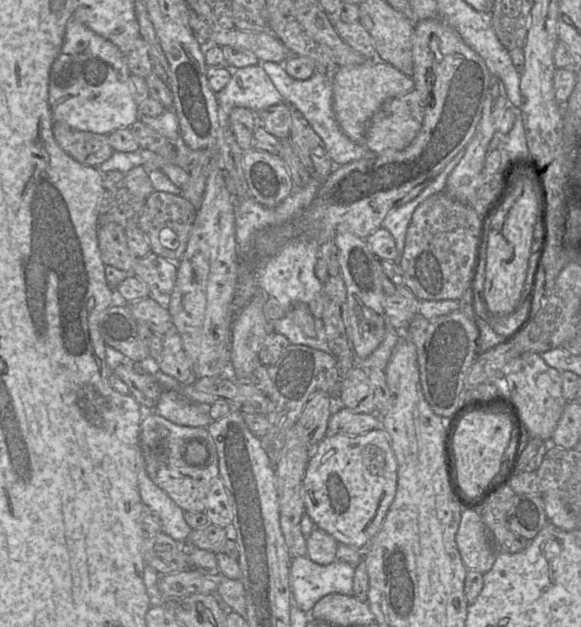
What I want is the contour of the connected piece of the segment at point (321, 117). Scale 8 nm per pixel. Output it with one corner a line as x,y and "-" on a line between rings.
259,62
270,80
282,96
283,102
299,111
315,133
322,139
334,165
343,166
355,161
375,156
363,144
353,142
341,130
333,110
333,82
322,74
315,72
308,80
297,80
290,77
283,64

